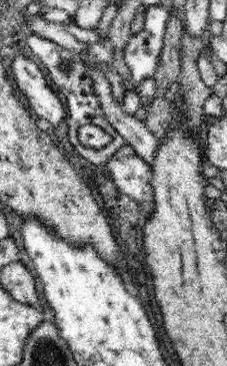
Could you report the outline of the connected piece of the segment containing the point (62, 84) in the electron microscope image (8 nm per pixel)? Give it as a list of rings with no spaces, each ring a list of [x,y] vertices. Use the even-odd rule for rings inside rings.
[[[30,34],[27,37],[27,44],[32,54],[38,57],[44,65],[44,69],[48,71],[48,77],[52,79],[52,83],[58,87],[58,91],[64,95],[66,99],[66,107],[68,107],[70,113],[68,113],[68,118],[65,118],[67,125],[67,132],[69,141],[74,147],[74,149],[84,158],[88,159],[92,164],[100,165],[101,163],[106,164],[108,159],[116,153],[124,144],[126,144],[125,139],[109,124],[109,121],[105,118],[103,109],[99,106],[98,100],[94,95],[92,89],[92,78],[90,77],[90,69],[92,67],[97,67],[104,72],[104,76],[110,82],[112,86],[112,94],[114,98],[118,100],[118,104],[123,105],[124,92],[126,91],[125,81],[114,63],[106,64],[100,63],[96,57],[86,54],[78,54],[81,59],[78,59],[77,55],[72,54],[72,52],[60,47],[57,43],[50,41],[49,39],[44,39],[43,37],[37,36],[36,34]],[[86,123],[91,123],[92,125],[97,125],[101,127],[106,133],[111,135],[111,142],[105,145],[103,148],[96,150],[96,148],[84,148],[80,143],[80,138],[78,138],[78,129]]]

